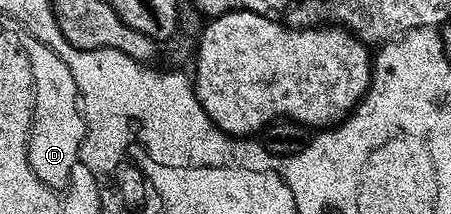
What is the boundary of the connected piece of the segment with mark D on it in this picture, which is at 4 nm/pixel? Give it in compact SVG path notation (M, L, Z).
M28 29L23 34L23 40L25 40L27 54L31 56L33 70L35 72L55 72L55 74L49 74L37 84L39 104L37 104L35 132L29 144L29 156L33 156L33 166L37 174L43 180L50 182L53 189L67 189L71 185L73 168L79 166L85 159L87 116L84 110L84 97L81 95L76 77L72 75L72 67L44 39L36 37L35 40L29 40L31 35L33 35L32 31Z

